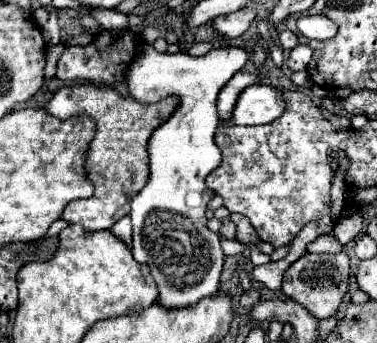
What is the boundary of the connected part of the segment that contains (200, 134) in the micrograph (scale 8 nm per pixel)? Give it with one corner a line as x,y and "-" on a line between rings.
141,43
141,51
129,63
125,83
127,91
137,101
159,101
167,95
179,97
179,105
171,117
161,123
149,139
149,179
145,187
131,199
131,219
133,219
133,257
139,263
147,263
151,275
159,287
159,305
165,309
191,307
203,297
211,297
219,291
219,275
223,269
221,239
207,229
205,209
213,193
205,185
205,177
217,169
221,163
221,151
215,145
215,131
219,127
217,95
221,87
247,63
249,55
241,47
221,47
211,49
203,57
193,57
189,53
159,53
151,43

